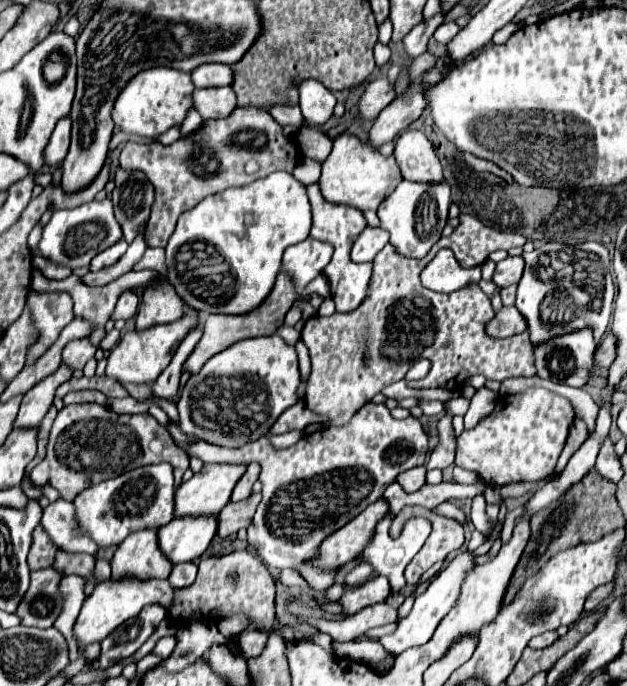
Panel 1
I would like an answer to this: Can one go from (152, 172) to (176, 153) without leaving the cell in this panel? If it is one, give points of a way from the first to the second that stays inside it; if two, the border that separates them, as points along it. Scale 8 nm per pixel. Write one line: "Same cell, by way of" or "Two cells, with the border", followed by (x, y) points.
Same cell, by way of (165, 164)

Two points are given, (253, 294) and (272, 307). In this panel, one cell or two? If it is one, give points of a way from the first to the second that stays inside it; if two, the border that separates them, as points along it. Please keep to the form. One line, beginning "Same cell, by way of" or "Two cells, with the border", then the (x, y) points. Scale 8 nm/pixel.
Two cells, with the border (204, 316), (216, 313), (243, 315), (253, 311), (268, 297), (280, 272)

